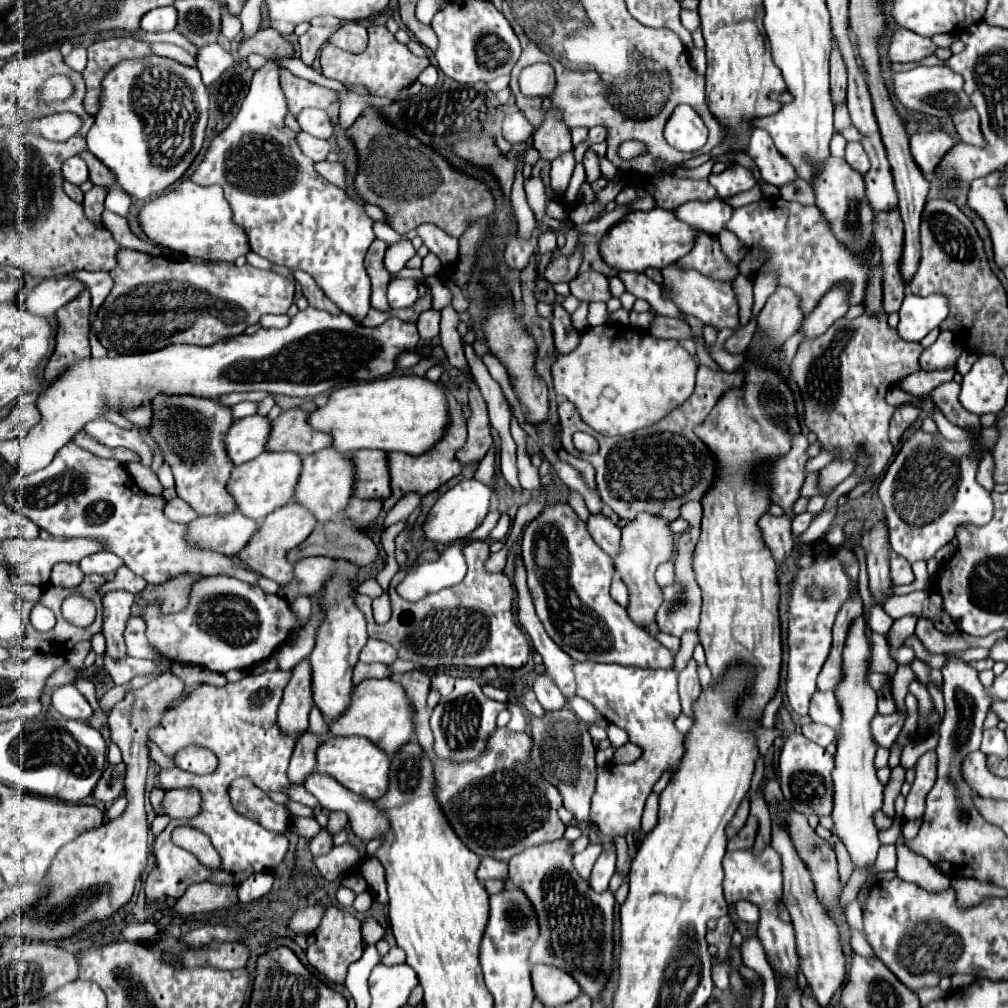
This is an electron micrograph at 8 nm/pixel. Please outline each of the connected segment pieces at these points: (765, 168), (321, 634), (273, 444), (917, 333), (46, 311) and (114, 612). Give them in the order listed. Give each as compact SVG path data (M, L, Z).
M763 128L751 130L749 142L747 142L747 154L759 166L761 178L773 186L783 186L797 178L797 174L793 172L793 166L789 162L785 162L785 158L773 146L769 132Z
M337 560L337 574L327 582L325 586L325 610L327 618L317 630L317 644L313 652L309 654L311 668L313 668L313 700L315 706L321 710L323 716L327 716L329 722L335 722L343 710L351 702L353 694L353 682L351 682L351 672L353 666L357 664L357 656L361 648L367 642L367 630L365 630L365 618L359 612L359 608L351 600L351 578L357 574L357 566Z
M293 408L283 412L277 420L273 420L273 430L271 430L267 450L269 452L289 450L289 452L307 456L317 450L329 448L333 444L333 436L319 430L311 430L309 416L311 412Z
M907 292L899 310L899 326L897 332L901 338L919 342L933 328L939 328L941 322L949 314L949 300L945 294L929 294L917 296Z
M61 276L61 278L43 280L31 292L21 290L19 294L27 292L23 300L25 310L45 316L45 318L53 318L61 306L69 304L69 300L77 298L77 294L81 294L83 290L87 290L87 286L81 280L71 278L71 276Z
M117 590L117 592L107 592L103 596L103 636L107 638L107 656L113 660L123 660L127 658L127 648L125 648L125 626L127 620L131 618L131 604L133 604L133 594Z

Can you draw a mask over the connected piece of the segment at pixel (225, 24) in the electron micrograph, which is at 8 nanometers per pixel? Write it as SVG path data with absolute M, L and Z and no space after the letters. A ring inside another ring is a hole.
M223 14L223 18L221 18L221 32L225 34L227 40L233 40L241 32L241 20L239 20L239 16Z

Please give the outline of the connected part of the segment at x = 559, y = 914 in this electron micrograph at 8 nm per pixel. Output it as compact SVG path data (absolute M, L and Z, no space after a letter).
M561 838L523 850L509 860L509 880L529 896L539 916L541 936L529 954L531 964L543 962L567 970L581 984L583 992L591 996L591 1000L597 1000L611 972L615 898L609 890L605 894L593 892L589 884L577 876L567 848L569 842Z

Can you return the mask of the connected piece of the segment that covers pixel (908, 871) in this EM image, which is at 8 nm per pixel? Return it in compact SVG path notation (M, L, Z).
M899 836L897 840L897 876L905 882L915 882L917 886L921 886L927 892L945 892L951 886L951 880L947 876L941 874L941 870L937 870L931 862L927 862L925 858L921 858L919 854L913 854L913 850L909 850L905 846L905 838Z

